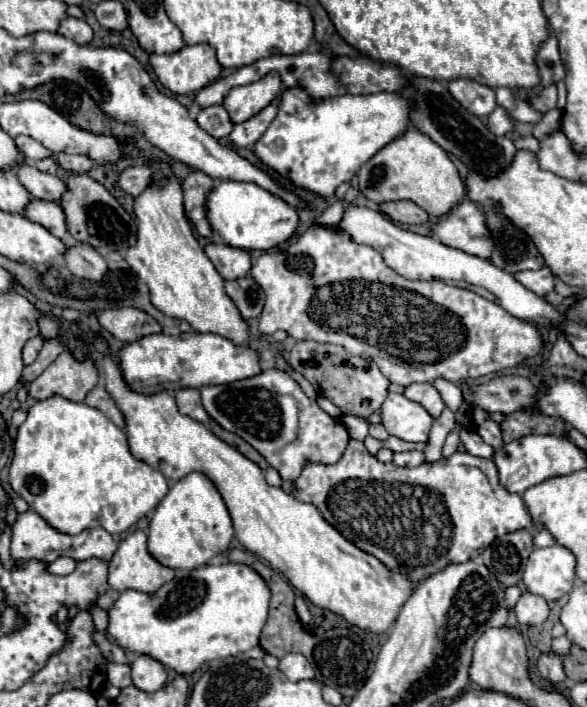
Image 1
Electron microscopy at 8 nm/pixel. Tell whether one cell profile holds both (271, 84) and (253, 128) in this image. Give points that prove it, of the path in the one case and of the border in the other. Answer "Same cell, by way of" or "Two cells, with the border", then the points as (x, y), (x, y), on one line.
Two cells, with the border (234, 124), (243, 123), (251, 119), (254, 115), (260, 113), (262, 109), (268, 107), (272, 101), (279, 98)

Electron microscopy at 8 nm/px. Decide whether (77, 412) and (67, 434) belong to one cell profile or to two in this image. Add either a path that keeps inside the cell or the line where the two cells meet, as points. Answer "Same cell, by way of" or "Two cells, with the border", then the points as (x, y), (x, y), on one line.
Same cell, by way of (68, 423)

